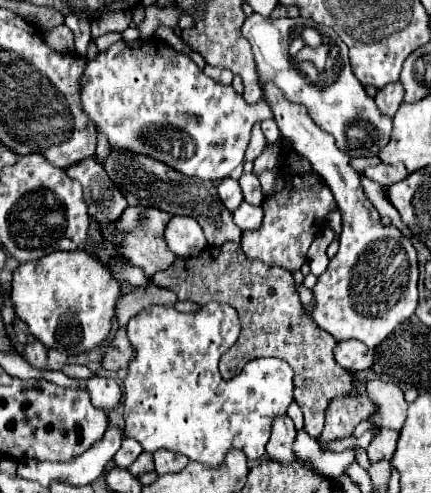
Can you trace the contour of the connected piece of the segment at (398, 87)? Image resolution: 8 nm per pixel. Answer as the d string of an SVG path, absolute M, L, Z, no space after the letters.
M395 81L395 83L385 85L385 87L375 95L375 103L377 103L377 107L379 107L381 113L385 113L387 117L393 117L393 115L397 113L397 109L399 109L401 101L403 101L403 95L405 95L403 85L401 85L399 81Z

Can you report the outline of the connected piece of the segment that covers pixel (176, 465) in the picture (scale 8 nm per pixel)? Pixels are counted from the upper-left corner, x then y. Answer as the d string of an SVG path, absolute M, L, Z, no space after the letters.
M165 449L155 451L153 453L153 459L155 459L155 471L157 471L157 475L179 473L189 463L189 459L185 455L173 453L173 451L165 451Z

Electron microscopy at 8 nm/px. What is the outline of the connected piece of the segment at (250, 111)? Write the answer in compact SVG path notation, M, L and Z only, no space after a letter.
M149 39L149 41L119 41L115 45L111 45L109 49L101 51L97 59L89 61L87 63L87 69L85 69L85 75L81 77L81 103L83 103L83 111L89 115L89 119L97 125L97 131L103 131L109 139L109 145L111 147L119 147L119 149L129 149L133 153L141 153L141 155L147 155L147 157L153 157L153 159L159 159L163 163L167 163L169 167L177 169L179 173L187 175L187 177L201 177L201 179L207 179L207 181L215 181L215 179L221 179L225 175L229 175L237 165L243 163L243 155L245 155L245 149L247 149L247 143L249 143L249 137L251 137L251 129L257 121L263 121L263 119L272 118L273 114L269 105L265 101L259 101L259 103L253 103L249 105L239 93L235 93L235 89L231 85L223 85L211 77L207 77L203 73L203 69L191 59L187 57L185 53L181 51L175 51L173 47L165 45L163 41L159 39Z

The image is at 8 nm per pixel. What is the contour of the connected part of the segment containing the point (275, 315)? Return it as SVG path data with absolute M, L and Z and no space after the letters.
M223 243L221 247L207 247L199 257L177 259L167 271L159 271L153 283L177 293L179 301L193 301L205 305L209 301L229 303L237 309L241 319L241 335L237 345L221 357L221 375L231 379L257 357L277 357L289 363L295 371L295 401L305 415L305 431L319 439L325 423L325 409L337 395L347 395L351 377L333 361L335 339L303 315L299 295L295 293L293 277L285 269L249 261L237 243Z

